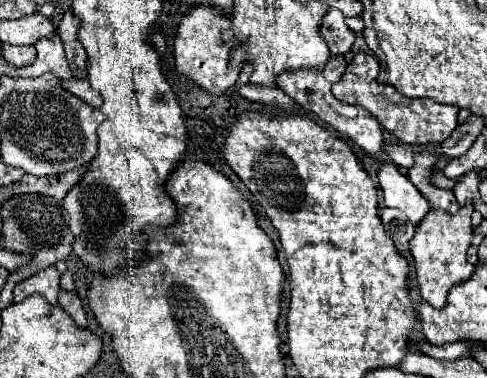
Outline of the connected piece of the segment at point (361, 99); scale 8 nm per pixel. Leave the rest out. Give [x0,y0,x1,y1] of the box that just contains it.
[333,53,457,144]

